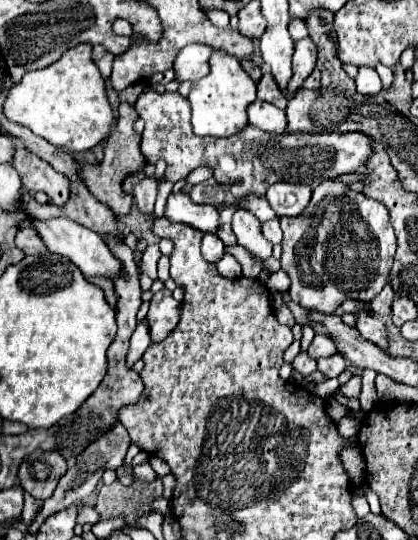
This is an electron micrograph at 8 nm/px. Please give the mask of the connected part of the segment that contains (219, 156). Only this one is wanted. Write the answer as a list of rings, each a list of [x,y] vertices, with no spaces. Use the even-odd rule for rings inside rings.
[[[145,89],[135,103],[137,115],[145,121],[141,151],[145,159],[155,165],[159,159],[167,161],[167,181],[185,179],[195,167],[211,167],[215,179],[225,185],[235,199],[247,193],[265,195],[269,185],[277,181],[307,183],[317,187],[327,179],[361,171],[363,161],[371,155],[371,137],[363,133],[267,133],[247,125],[241,133],[225,139],[199,137],[191,131],[189,101],[179,93],[157,93]]]

